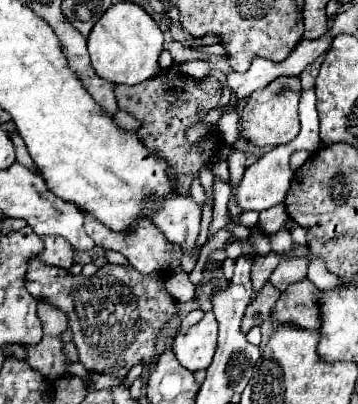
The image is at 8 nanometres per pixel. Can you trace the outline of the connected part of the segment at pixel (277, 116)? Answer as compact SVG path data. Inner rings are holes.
M277 77L265 89L249 95L243 113L241 113L241 137L253 143L255 147L277 147L285 145L299 133L299 105L301 81L299 77Z

